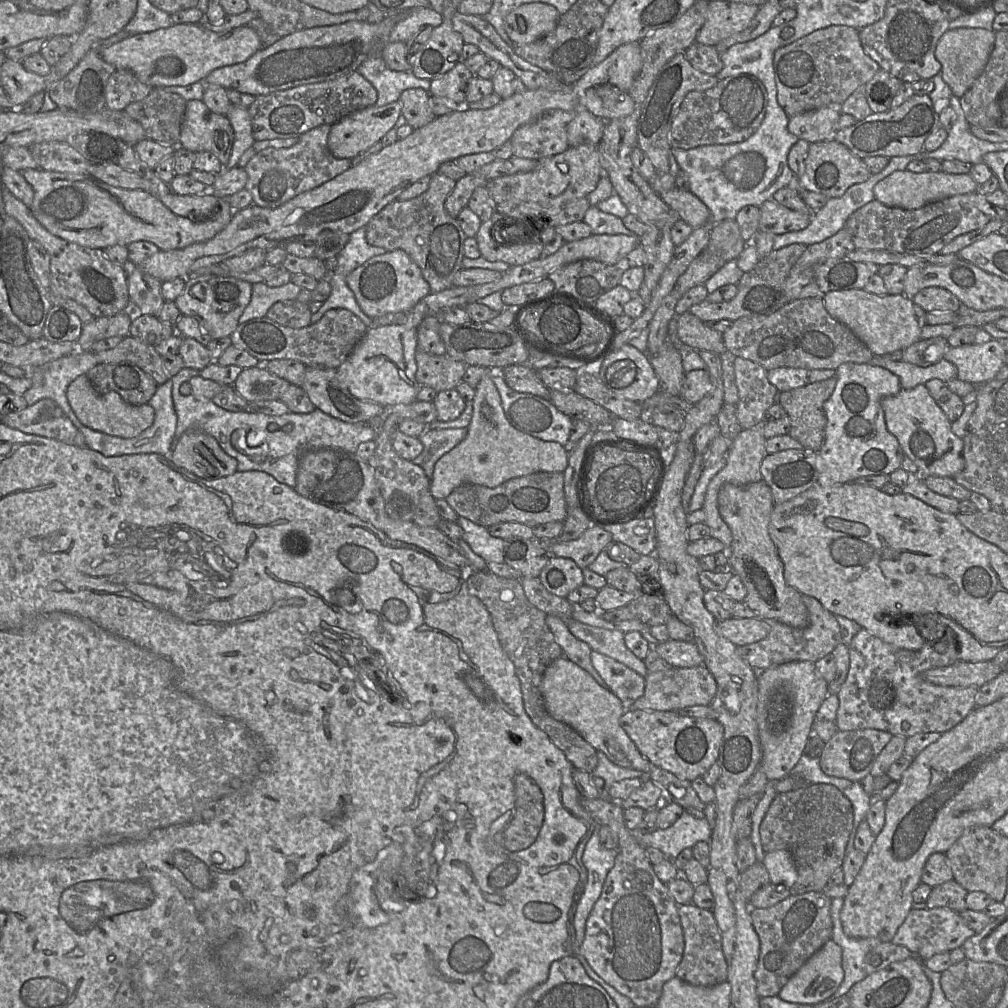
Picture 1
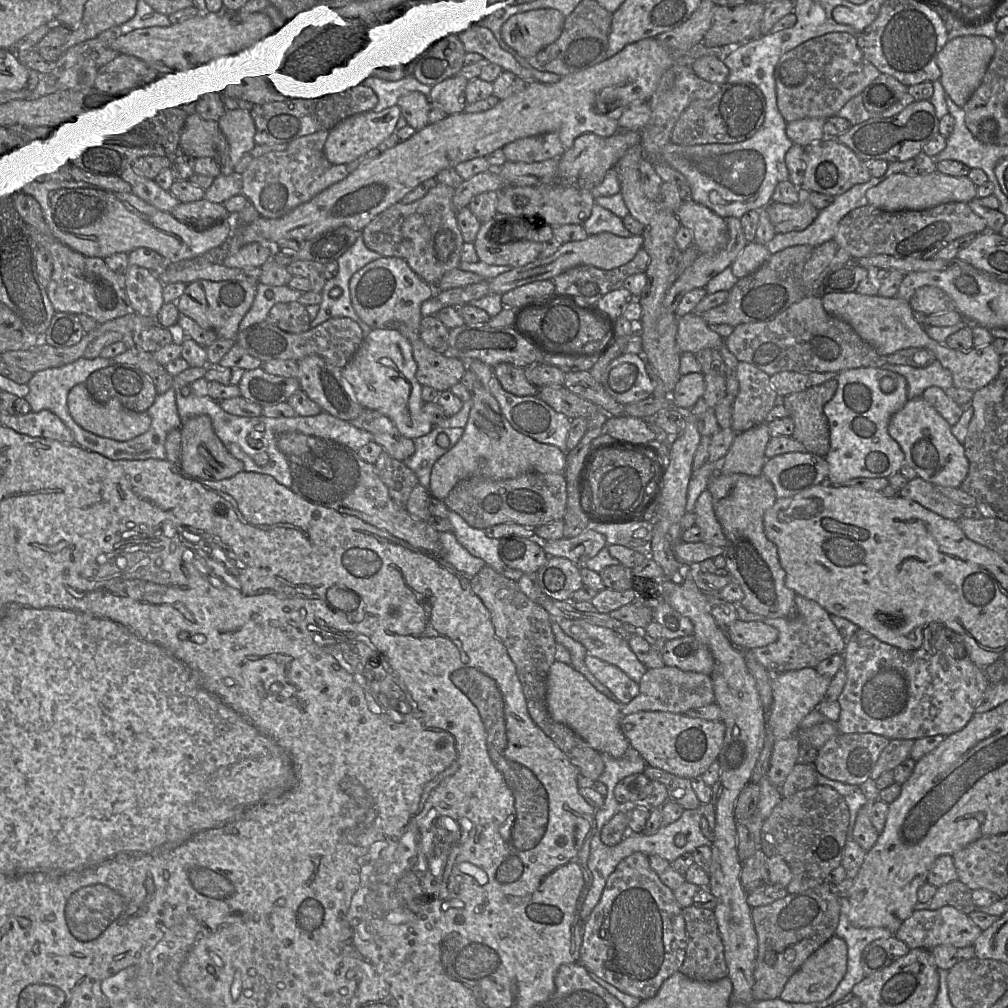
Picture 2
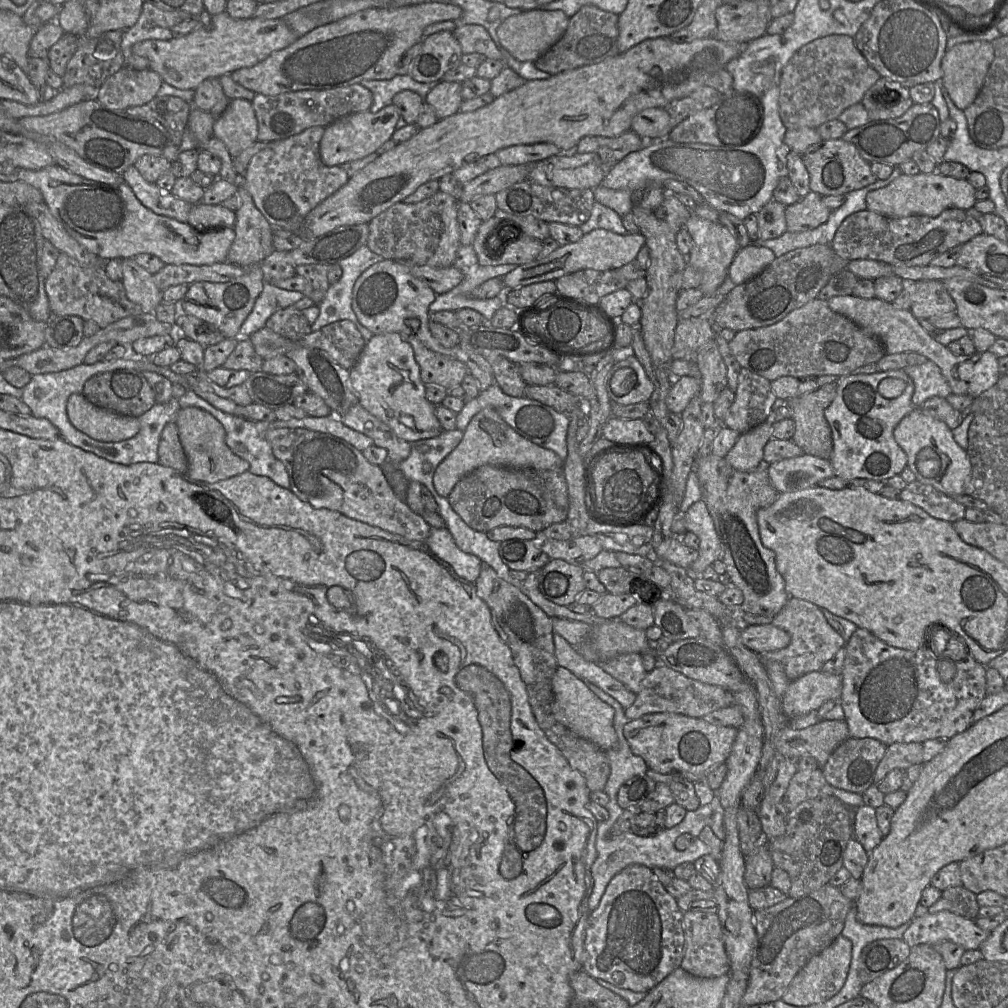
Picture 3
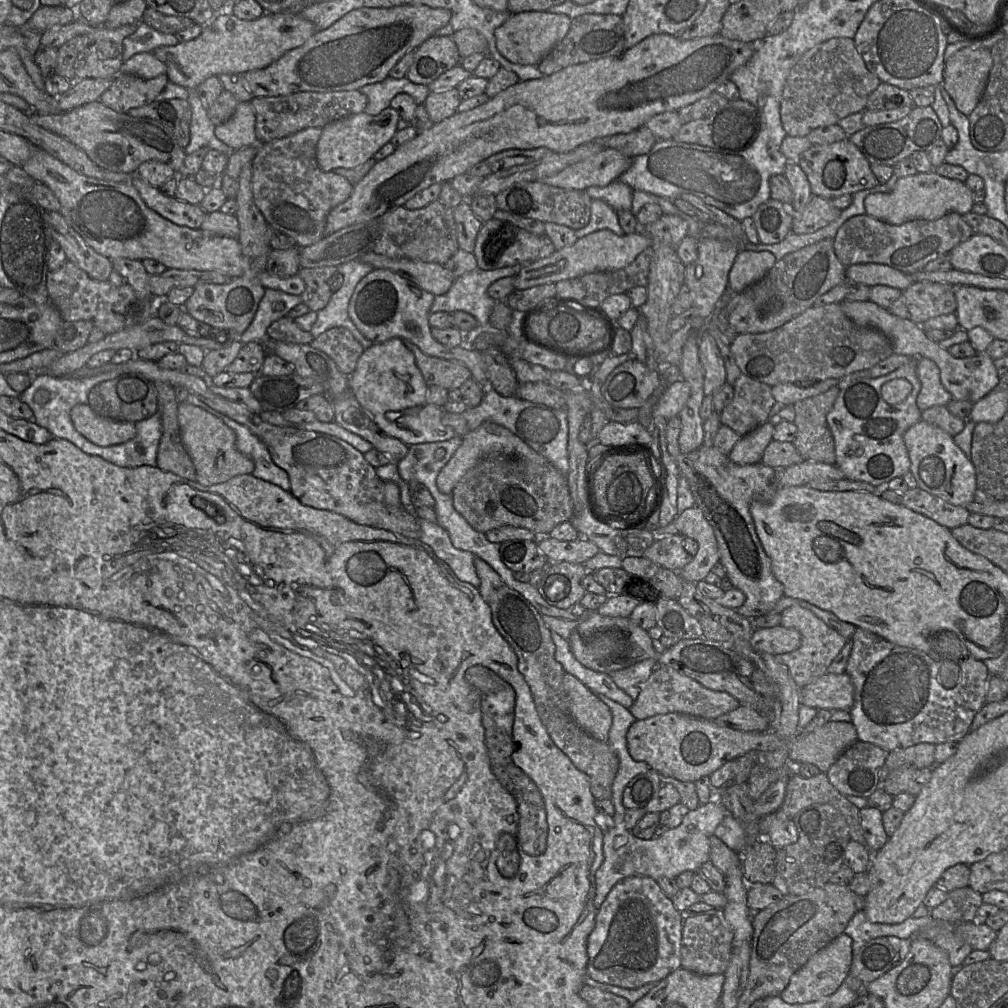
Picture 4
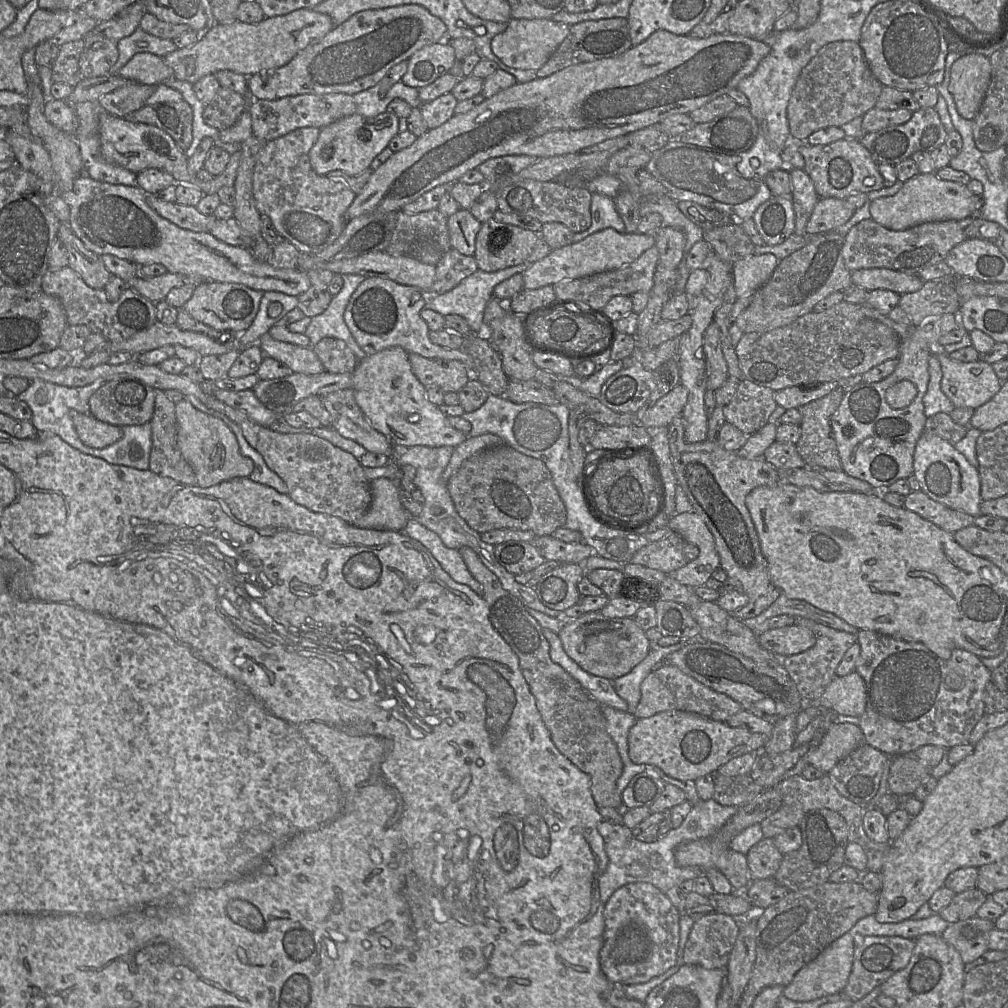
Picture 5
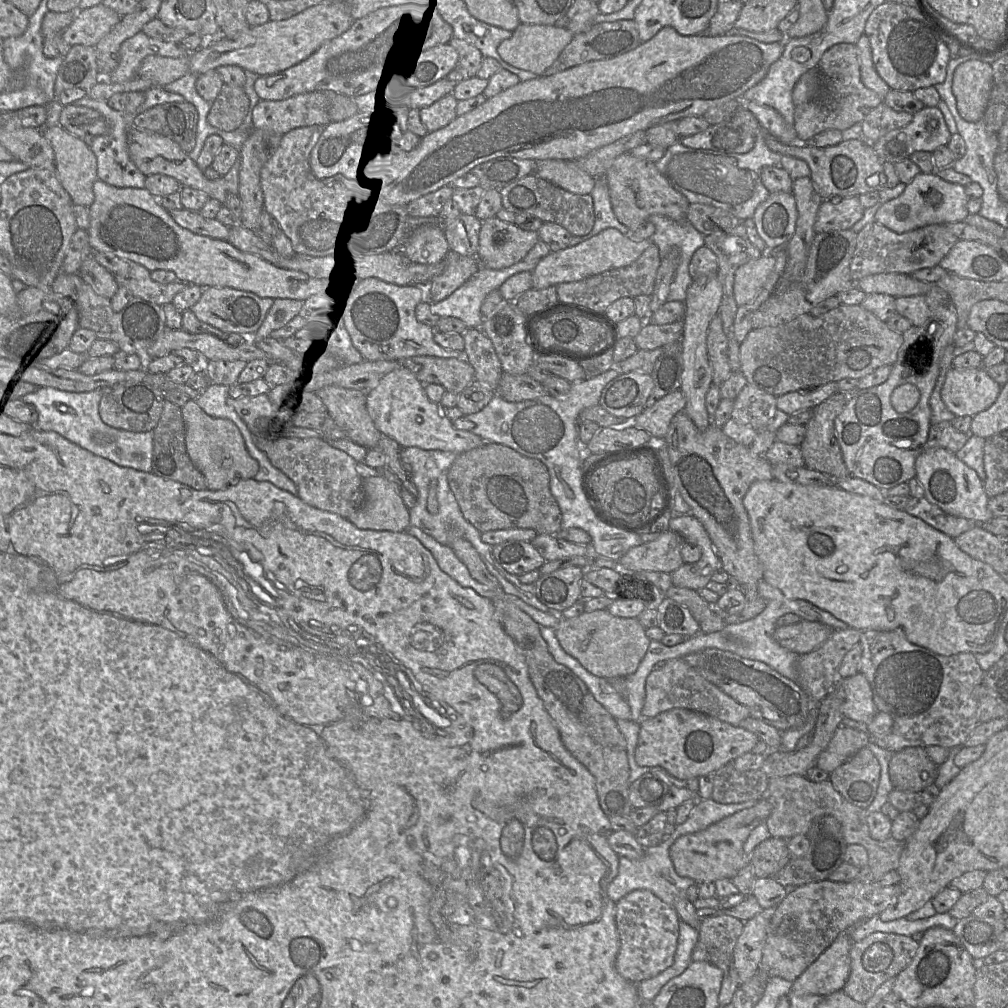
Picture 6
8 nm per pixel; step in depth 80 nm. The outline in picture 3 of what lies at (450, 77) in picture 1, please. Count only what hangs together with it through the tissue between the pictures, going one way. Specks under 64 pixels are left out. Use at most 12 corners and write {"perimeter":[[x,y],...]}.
{"perimeter":[[440,81],[425,102],[441,120],[459,112],[461,83]]}

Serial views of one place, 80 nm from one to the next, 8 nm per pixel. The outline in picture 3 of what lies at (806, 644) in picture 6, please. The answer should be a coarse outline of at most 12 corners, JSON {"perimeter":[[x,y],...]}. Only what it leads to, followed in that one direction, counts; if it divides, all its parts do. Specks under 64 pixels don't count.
{"perimeter":[[770,623],[743,625],[740,640],[759,654],[787,647],[788,632]]}

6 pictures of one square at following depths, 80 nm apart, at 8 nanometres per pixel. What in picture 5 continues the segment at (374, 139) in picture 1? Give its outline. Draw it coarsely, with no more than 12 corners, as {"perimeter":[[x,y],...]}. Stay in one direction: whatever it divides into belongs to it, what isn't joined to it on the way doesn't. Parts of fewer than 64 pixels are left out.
{"perimeter":[[354,113],[323,127],[309,152],[319,175],[357,176],[399,133]]}

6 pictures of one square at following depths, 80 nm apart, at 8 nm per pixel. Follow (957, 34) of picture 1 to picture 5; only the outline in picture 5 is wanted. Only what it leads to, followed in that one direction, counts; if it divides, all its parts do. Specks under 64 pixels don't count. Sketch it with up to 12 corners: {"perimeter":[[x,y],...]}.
{"perimeter":[[965,54],[950,70],[958,113],[977,115],[991,81],[990,59]]}

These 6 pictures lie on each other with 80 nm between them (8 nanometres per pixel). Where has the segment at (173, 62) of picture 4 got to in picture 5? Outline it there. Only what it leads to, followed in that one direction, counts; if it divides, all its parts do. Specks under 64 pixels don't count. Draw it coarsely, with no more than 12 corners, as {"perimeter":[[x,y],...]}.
{"perimeter":[[312,8],[215,23],[163,57],[194,84],[279,68],[335,25]]}

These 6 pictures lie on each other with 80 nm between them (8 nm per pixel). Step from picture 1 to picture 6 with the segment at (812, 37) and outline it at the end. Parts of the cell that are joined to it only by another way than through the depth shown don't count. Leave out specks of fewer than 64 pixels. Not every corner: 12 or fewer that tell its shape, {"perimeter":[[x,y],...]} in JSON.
{"perimeter":[[856,45],[821,57],[820,98],[795,106],[798,143],[846,130],[883,102],[861,81]]}

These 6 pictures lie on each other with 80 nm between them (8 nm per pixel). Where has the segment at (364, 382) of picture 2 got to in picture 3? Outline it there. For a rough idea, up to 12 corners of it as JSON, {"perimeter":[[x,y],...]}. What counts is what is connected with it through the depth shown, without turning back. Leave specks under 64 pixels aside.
{"perimeter":[[373,335],[349,372],[361,406],[412,443],[443,431],[414,350]]}

